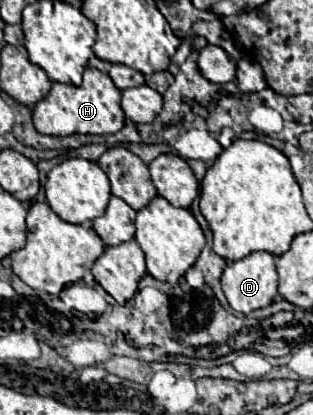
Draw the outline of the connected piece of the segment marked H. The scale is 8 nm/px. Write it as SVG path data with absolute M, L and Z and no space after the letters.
M86 69L84 81L80 87L54 83L50 93L36 103L34 107L34 125L42 135L74 135L74 133L88 133L88 135L104 135L104 133L116 133L124 127L124 111L120 107L122 91L112 83L112 79L98 71L98 69Z

